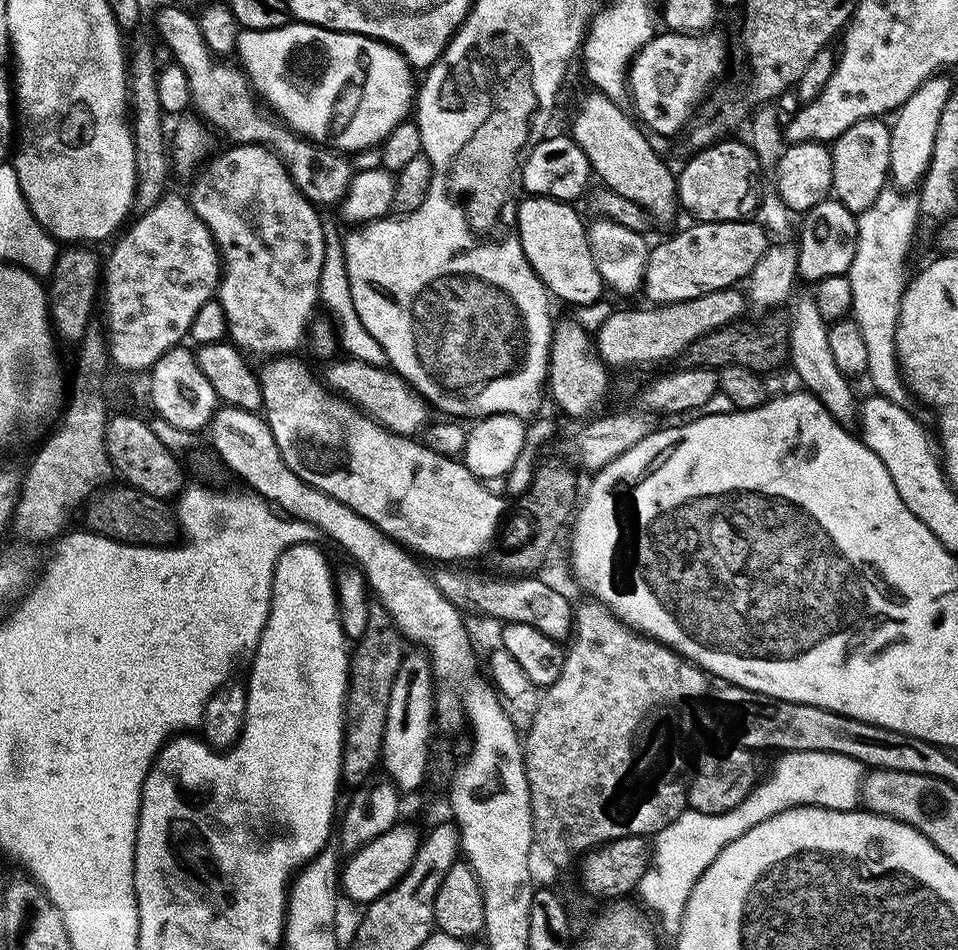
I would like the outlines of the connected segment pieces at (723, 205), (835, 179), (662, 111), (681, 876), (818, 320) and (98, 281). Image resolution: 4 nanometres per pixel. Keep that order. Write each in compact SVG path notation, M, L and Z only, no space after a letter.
M722 139L707 148L693 151L693 156L676 176L679 207L683 211L685 208L697 221L747 221L760 205L762 167L749 145L743 139L736 139Z
M879 117L859 120L831 143L831 184L833 197L857 214L870 207L887 185L891 127Z
M664 30L646 42L633 57L627 79L636 103L635 115L645 129L672 138L684 123L687 125L693 119L698 105L709 95L708 84L719 78L728 56L723 38L715 34L712 30L703 34Z
M786 752L779 758L781 760L773 766L768 780L761 779L751 794L734 810L726 814L702 814L685 810L670 822L670 826L655 833L650 844L652 863L646 880L660 893L656 900L649 902L647 911L652 911L660 919L661 926L669 934L679 932L686 902L698 878L702 878L710 862L714 862L714 858L718 858L718 854L722 854L730 842L742 838L746 830L766 822L766 818L805 804L839 812L853 811L860 804L860 784L864 781L866 769L854 758L829 752Z
M795 295L789 303L788 321L789 365L792 364L801 384L812 395L818 397L824 408L837 423L847 425L857 419L858 399L850 388L851 381L843 374L834 360L829 344L828 324L817 308L815 297Z
M68 246L68 248L57 255L54 266L50 273L50 281L47 285L46 291L48 294L48 315L52 321L52 327L55 335L59 337L61 341L73 340L73 342L79 342L84 338L84 331L86 330L89 321L93 319L94 313L92 313L92 307L97 307L98 304L98 291L102 286L102 260L101 257L96 257L91 252L91 247L88 246Z

